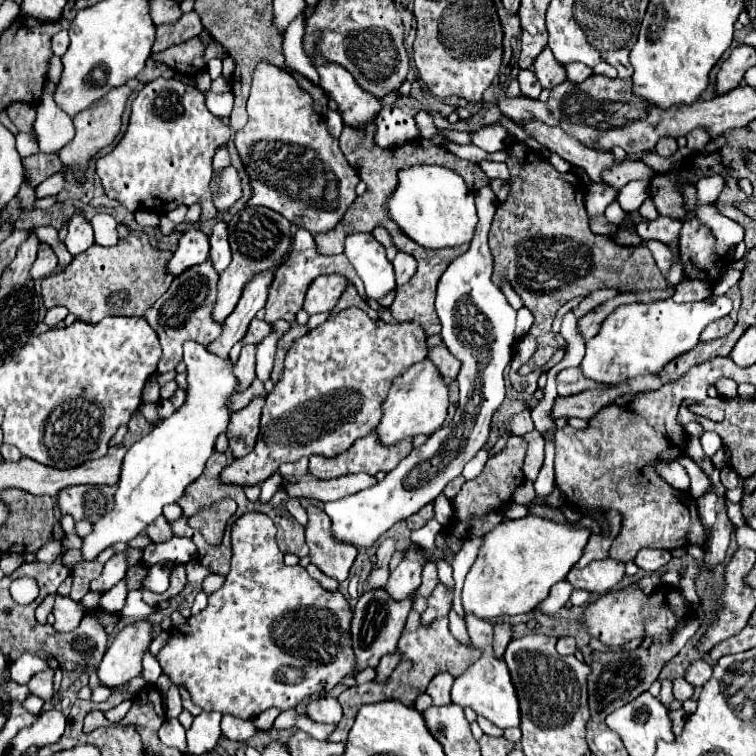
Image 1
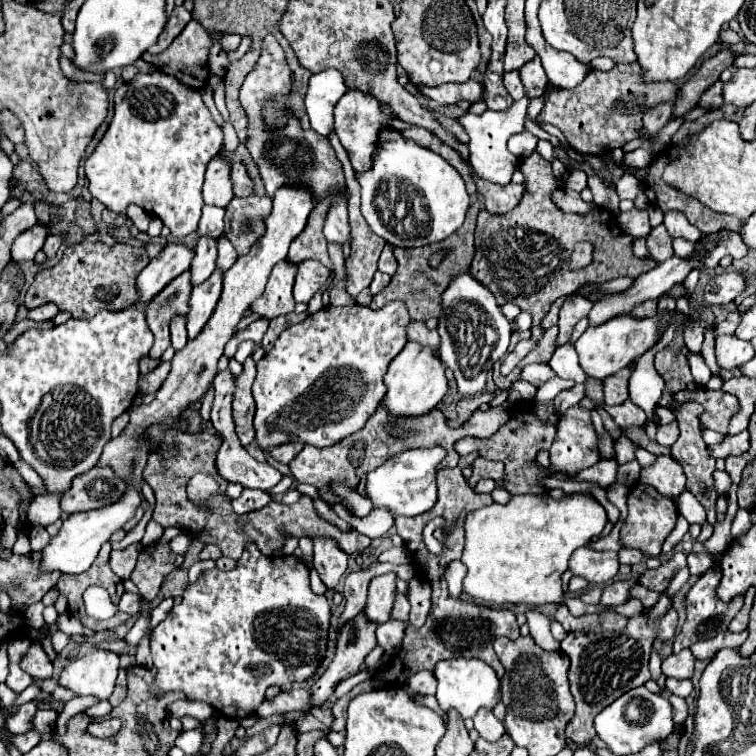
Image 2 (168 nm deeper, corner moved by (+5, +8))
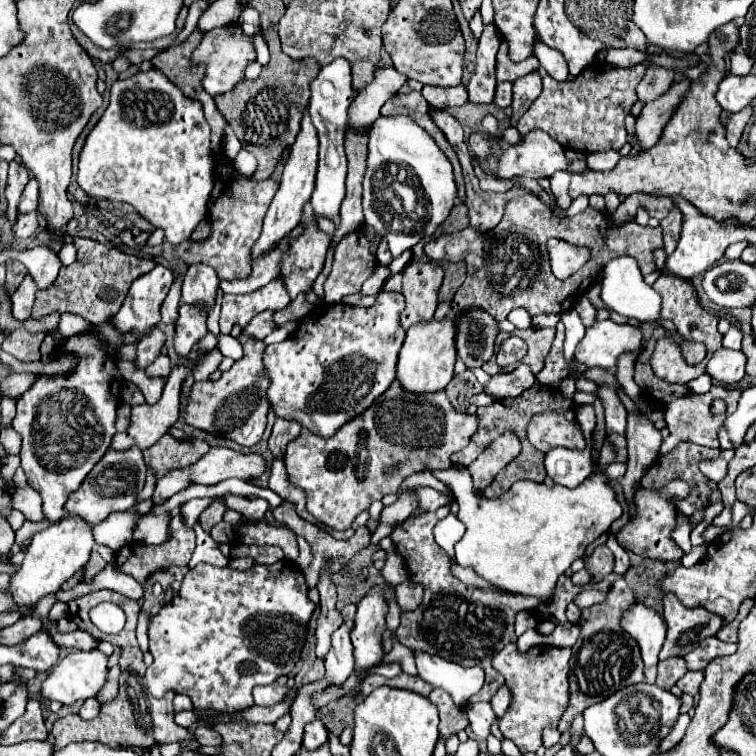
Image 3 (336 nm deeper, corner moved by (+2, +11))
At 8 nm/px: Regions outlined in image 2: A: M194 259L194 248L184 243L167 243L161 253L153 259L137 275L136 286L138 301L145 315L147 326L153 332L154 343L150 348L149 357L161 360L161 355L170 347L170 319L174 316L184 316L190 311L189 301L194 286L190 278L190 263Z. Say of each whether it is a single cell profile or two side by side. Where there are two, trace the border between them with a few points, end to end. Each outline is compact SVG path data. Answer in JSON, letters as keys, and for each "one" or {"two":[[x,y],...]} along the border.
{"A":{"two":[[189,270],[187,269],[175,276],[141,305]]}}

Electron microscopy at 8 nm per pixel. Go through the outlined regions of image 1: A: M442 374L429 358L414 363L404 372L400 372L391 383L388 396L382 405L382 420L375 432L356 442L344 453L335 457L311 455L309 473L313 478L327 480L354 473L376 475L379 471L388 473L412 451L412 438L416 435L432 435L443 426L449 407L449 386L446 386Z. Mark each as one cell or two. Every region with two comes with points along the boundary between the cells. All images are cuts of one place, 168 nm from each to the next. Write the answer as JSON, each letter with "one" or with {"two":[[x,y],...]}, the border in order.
{"A":{"two":[[375,431],[379,440],[387,445],[407,437],[411,438]]}}

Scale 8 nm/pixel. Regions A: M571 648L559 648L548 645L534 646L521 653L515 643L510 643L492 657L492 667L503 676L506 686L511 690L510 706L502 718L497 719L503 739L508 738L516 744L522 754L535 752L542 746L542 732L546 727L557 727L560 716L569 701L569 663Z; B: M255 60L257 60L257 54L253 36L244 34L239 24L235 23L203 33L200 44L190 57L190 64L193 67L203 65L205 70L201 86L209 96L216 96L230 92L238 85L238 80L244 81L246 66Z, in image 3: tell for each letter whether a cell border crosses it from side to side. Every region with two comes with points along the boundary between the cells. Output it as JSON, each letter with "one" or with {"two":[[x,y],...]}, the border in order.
{"A":"one","B":"one"}

